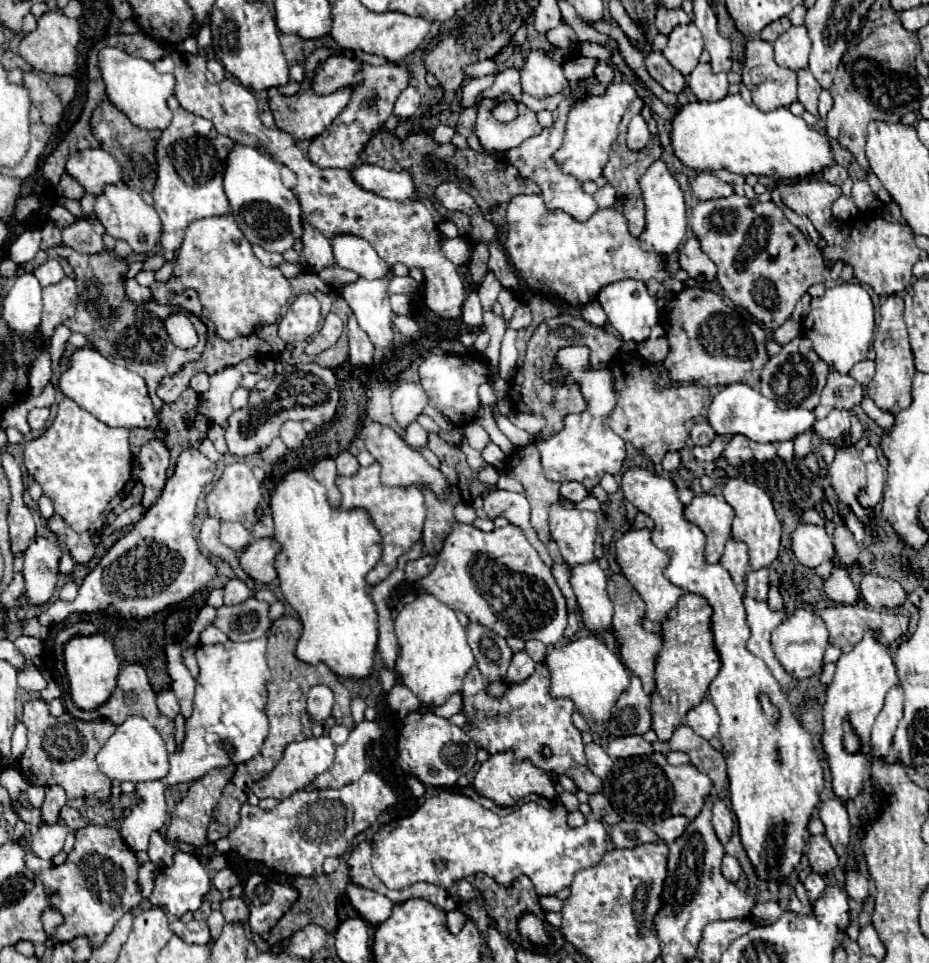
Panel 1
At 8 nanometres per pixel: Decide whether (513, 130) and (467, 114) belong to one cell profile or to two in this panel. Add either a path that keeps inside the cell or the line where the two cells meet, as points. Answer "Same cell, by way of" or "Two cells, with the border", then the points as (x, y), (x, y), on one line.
Two cells, with the border (476, 103), (476, 118), (473, 128), (475, 129), (476, 135), (478, 136), (480, 143), (489, 151), (489, 154)

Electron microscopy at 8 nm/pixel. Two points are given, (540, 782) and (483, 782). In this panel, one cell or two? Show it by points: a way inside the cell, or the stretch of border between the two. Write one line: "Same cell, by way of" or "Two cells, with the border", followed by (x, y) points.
Same cell, by way of (528, 770), (520, 775), (505, 784)

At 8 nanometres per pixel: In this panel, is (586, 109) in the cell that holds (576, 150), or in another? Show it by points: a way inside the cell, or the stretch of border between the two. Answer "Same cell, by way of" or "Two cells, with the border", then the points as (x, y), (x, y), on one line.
Same cell, by way of (591, 130)

